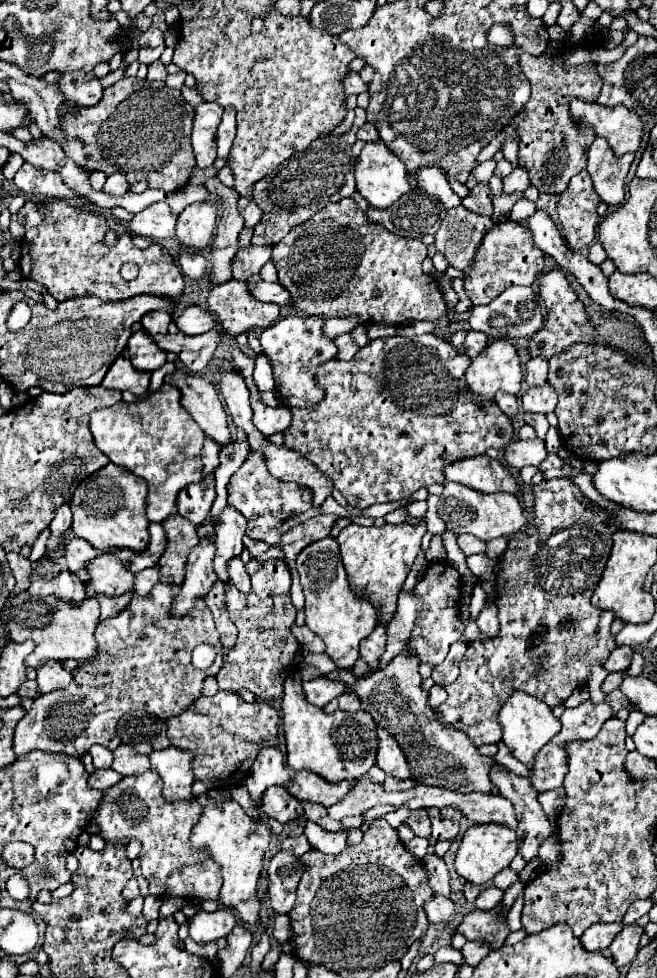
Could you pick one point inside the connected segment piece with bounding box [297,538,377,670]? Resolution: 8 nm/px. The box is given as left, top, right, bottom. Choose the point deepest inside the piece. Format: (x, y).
(333, 611)

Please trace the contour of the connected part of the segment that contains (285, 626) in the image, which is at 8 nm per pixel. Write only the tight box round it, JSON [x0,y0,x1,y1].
[217,560,297,700]

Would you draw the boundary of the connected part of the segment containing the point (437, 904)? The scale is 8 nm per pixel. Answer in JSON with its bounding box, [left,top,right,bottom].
[425,894,455,922]

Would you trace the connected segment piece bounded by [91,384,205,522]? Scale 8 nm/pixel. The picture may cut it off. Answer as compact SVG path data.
M163 384L151 396L139 402L117 402L109 408L91 412L91 434L97 448L109 456L111 462L141 476L149 484L147 518L151 522L163 522L167 516L177 514L175 498L179 490L201 480L203 462L201 450L205 432L191 418L191 414L179 402L181 392L175 386Z

